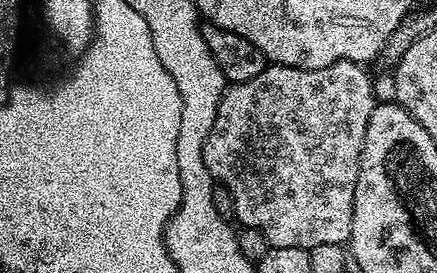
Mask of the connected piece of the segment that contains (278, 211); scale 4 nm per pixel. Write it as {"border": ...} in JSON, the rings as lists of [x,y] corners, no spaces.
{"border":[[[335,62],[326,68],[303,70],[289,66],[265,65],[254,80],[233,82],[220,97],[218,112],[214,124],[204,141],[204,163],[219,185],[225,186],[234,200],[232,214],[241,227],[258,228],[266,236],[269,247],[302,248],[309,251],[318,248],[318,244],[338,244],[344,246],[351,239],[354,224],[354,188],[358,180],[360,153],[366,140],[366,124],[370,124],[370,112],[378,105],[373,86],[373,75],[367,74],[365,67],[358,62]]]}

